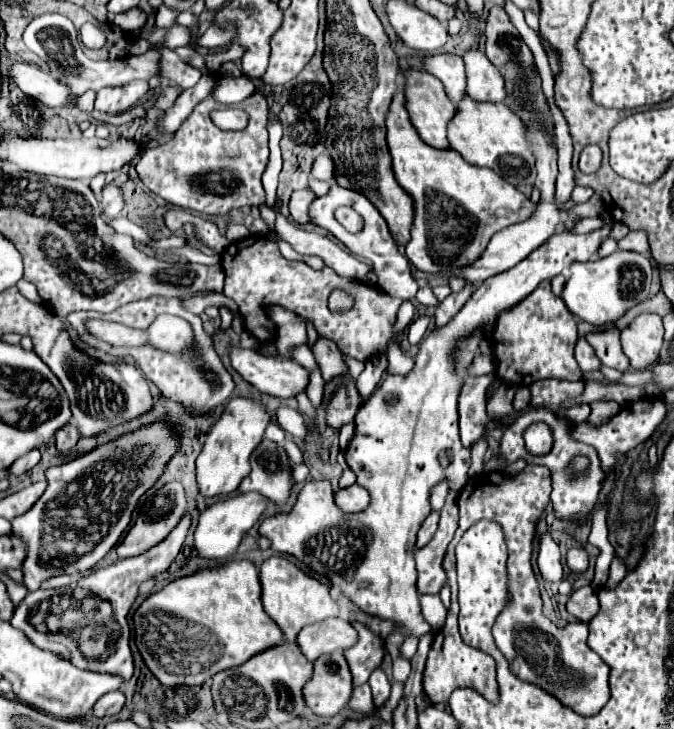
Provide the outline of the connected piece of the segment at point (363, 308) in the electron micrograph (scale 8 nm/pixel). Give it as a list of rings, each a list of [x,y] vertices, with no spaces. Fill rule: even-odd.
[[[251,235],[235,245],[231,243],[221,255],[221,265],[225,271],[223,293],[237,303],[245,331],[249,331],[249,335],[253,335],[259,343],[275,341],[275,323],[271,321],[267,309],[271,305],[279,305],[293,311],[303,321],[313,323],[319,337],[335,341],[345,355],[357,361],[367,361],[369,357],[387,351],[401,299],[383,293],[379,287],[357,279],[339,277],[329,267],[315,271],[307,263],[287,261],[279,253],[277,243],[269,243],[269,239],[263,235]],[[335,289],[353,295],[353,307],[349,311],[331,311],[327,307],[327,299]]]

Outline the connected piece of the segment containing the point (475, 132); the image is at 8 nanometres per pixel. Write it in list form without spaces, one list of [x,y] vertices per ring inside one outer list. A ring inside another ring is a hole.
[[[467,97],[461,99],[457,115],[453,117],[453,123],[449,123],[449,143],[467,159],[467,163],[493,169],[515,187],[535,183],[537,169],[535,155],[527,141],[527,127],[505,103],[477,103]]]

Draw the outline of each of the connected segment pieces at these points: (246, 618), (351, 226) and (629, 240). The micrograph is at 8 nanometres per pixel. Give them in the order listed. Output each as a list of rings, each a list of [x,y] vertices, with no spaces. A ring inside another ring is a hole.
[[[231,561],[215,569],[201,569],[195,575],[181,577],[141,603],[135,613],[135,643],[163,685],[201,685],[219,671],[239,667],[253,655],[277,647],[285,635],[279,625],[263,611],[259,569],[251,561]]]
[[[341,207],[335,211],[335,219],[347,229],[347,231],[359,231],[361,229],[361,217],[349,209],[349,207]]]
[[[631,231],[627,237],[623,237],[623,239],[619,241],[619,249],[621,249],[621,251],[637,251],[637,253],[647,255],[649,243],[647,243],[645,231]]]

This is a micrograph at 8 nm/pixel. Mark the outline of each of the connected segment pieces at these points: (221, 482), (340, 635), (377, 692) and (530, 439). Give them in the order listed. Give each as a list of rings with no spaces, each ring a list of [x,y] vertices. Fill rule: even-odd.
[[[243,397],[229,401],[221,419],[209,431],[203,451],[197,457],[197,483],[201,495],[205,497],[229,495],[239,487],[239,483],[251,473],[249,457],[255,451],[255,447],[261,443],[267,425],[269,425],[269,413],[261,403]]]
[[[337,617],[305,627],[297,637],[297,643],[309,661],[317,661],[321,655],[353,647],[357,643],[357,631],[349,621]]]
[[[377,669],[369,677],[369,685],[373,689],[373,703],[375,703],[375,707],[381,707],[389,699],[389,693],[391,693],[391,685],[389,685],[385,673],[381,669]]]
[[[536,422],[525,430],[525,445],[527,451],[533,455],[543,455],[543,451],[549,451],[553,445],[553,437],[550,427],[543,422]],[[548,432],[548,434],[546,434]]]

